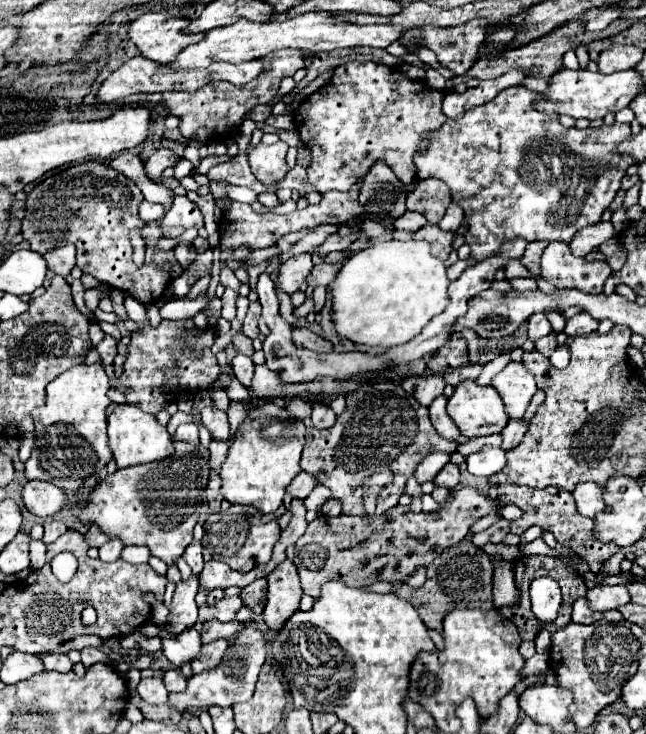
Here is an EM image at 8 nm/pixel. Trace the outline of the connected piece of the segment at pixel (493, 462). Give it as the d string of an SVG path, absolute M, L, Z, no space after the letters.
M485 448L477 454L471 454L467 458L467 470L473 474L473 476L483 476L483 478L489 478L497 472L501 472L507 464L507 458L505 458L505 450L501 448Z

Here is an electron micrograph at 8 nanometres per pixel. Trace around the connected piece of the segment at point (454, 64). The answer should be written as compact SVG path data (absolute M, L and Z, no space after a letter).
M477 18L473 22L453 26L453 28L413 28L407 30L401 38L403 44L423 42L429 50L433 50L441 62L441 66L449 68L455 74L465 74L479 58L479 46L483 44L485 30L489 22L485 18Z

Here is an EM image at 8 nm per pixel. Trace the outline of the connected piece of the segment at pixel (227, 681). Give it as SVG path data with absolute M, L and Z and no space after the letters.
M243 626L243 630L237 632L237 636L231 640L225 658L221 664L213 670L205 670L201 674L193 674L187 680L187 690L183 692L171 692L167 704L175 710L189 710L189 708L209 708L209 706L233 706L237 702L245 702L253 696L255 682L259 676L259 670L267 658L267 638L257 626Z

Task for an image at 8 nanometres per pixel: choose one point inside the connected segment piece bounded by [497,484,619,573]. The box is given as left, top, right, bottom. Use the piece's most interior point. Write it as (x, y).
(553, 509)

